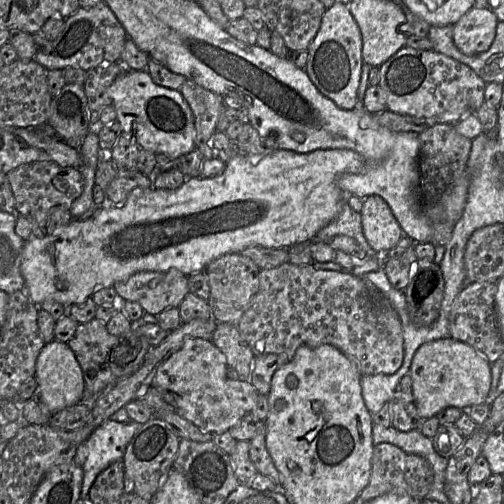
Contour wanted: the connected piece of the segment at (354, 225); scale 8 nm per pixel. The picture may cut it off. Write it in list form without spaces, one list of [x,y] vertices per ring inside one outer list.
[[[346,200],[338,216],[322,228],[311,241],[329,243],[334,237],[339,235],[346,235],[355,239],[357,245],[361,247],[368,256],[376,256],[377,252],[370,247],[363,234],[360,213],[354,211],[347,204]]]

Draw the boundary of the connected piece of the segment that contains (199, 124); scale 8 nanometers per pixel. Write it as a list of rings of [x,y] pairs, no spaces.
[[[186,80],[179,91],[194,117],[196,148],[206,160],[214,159],[210,138],[225,107],[224,97],[190,80]]]

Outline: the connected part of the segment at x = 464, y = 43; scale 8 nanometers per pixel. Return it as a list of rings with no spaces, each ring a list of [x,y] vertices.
[[[472,7],[453,24],[453,42],[465,55],[477,55],[492,45],[499,20],[491,8]]]

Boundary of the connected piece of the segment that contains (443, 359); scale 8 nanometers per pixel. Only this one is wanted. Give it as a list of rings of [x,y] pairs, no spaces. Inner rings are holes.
[[[454,338],[422,344],[415,352],[408,372],[419,416],[425,420],[447,407],[462,410],[491,401],[491,363],[472,346]]]

